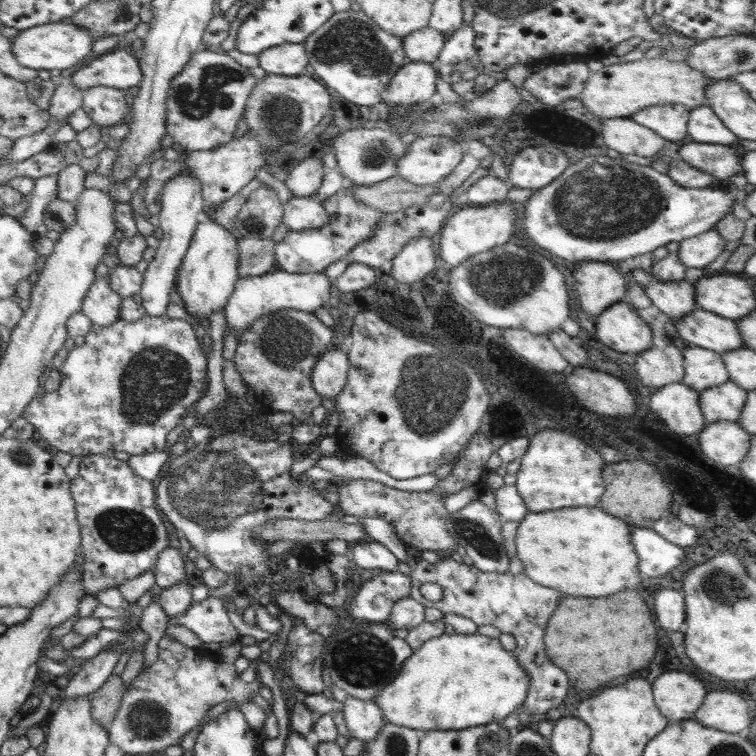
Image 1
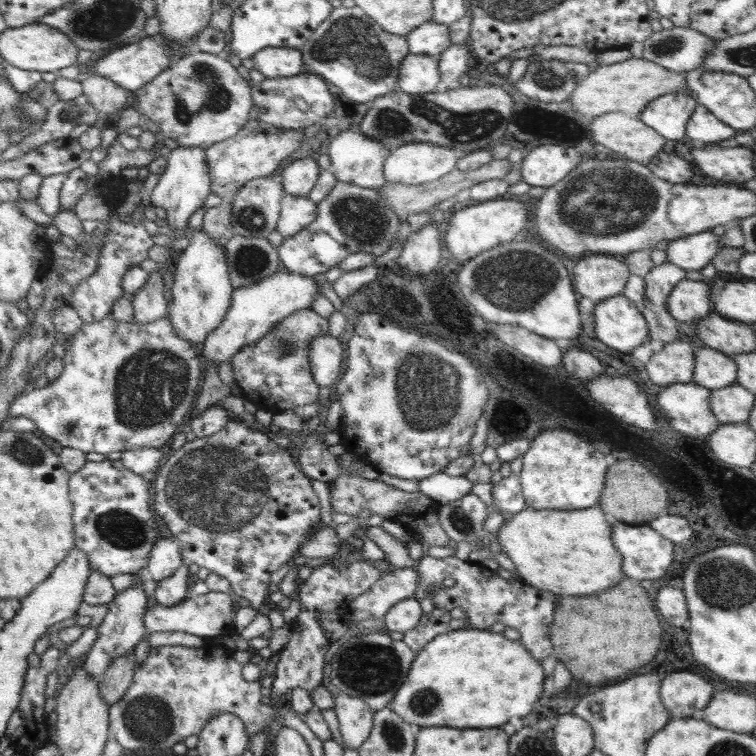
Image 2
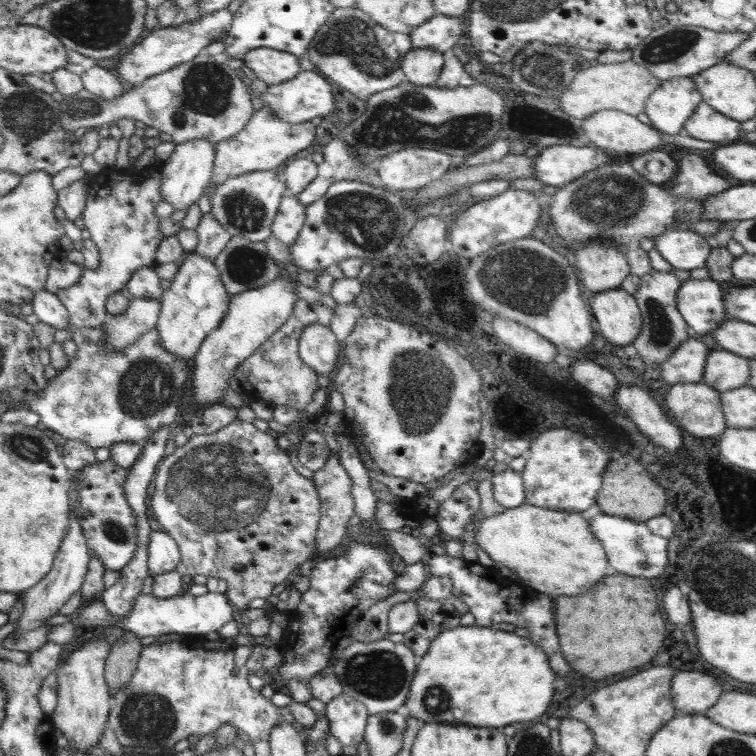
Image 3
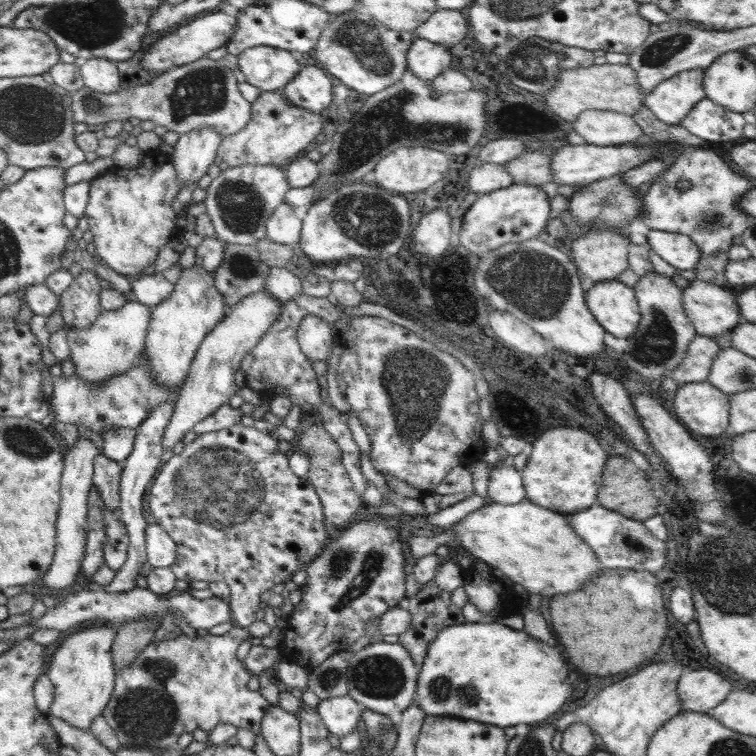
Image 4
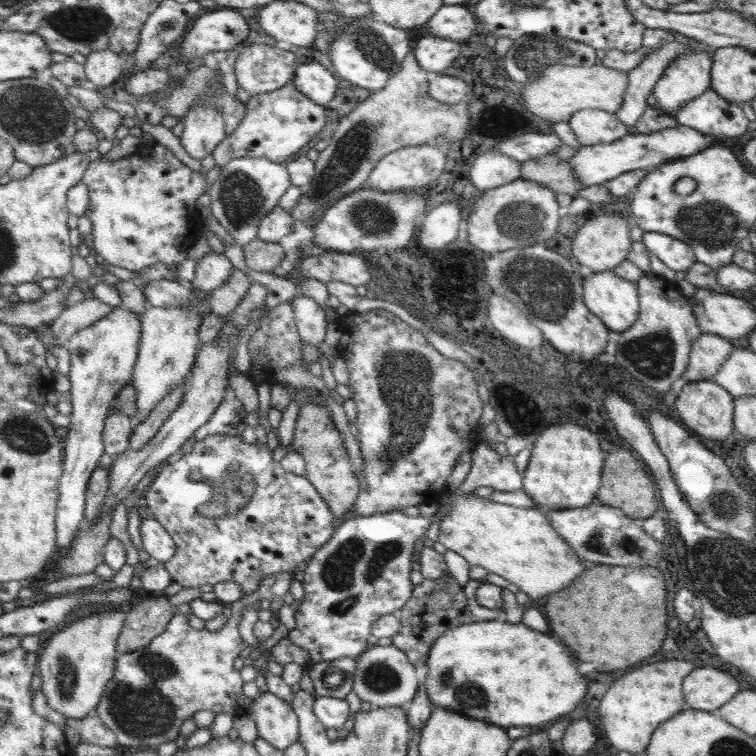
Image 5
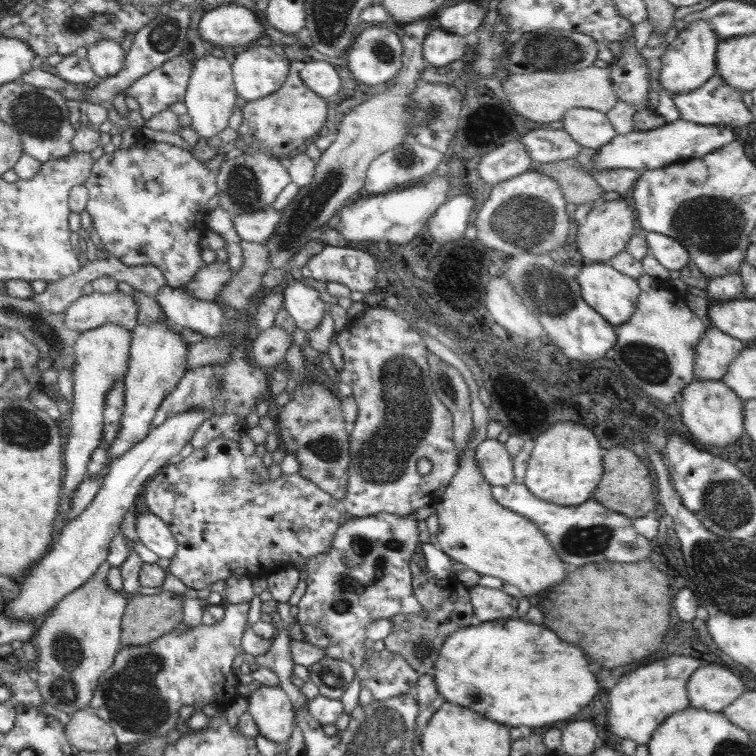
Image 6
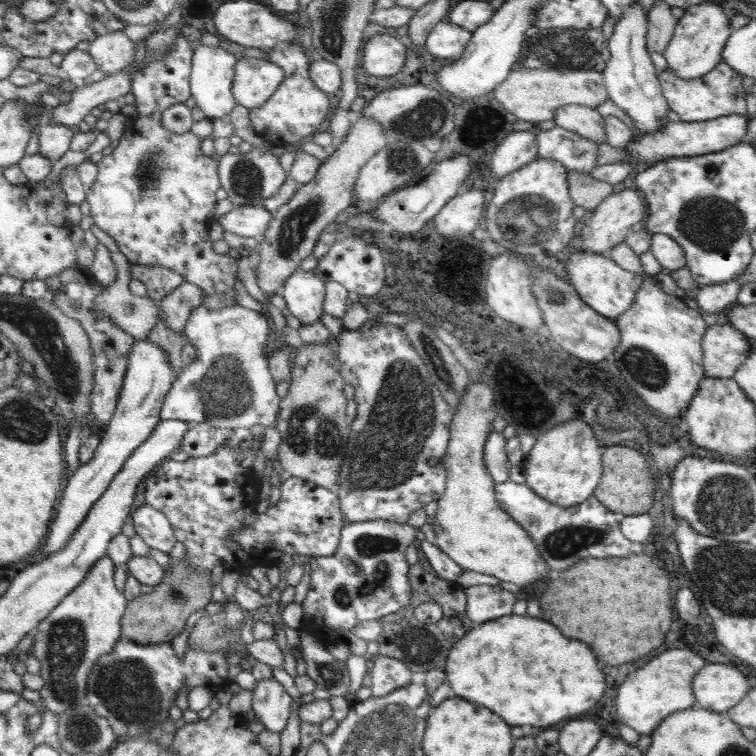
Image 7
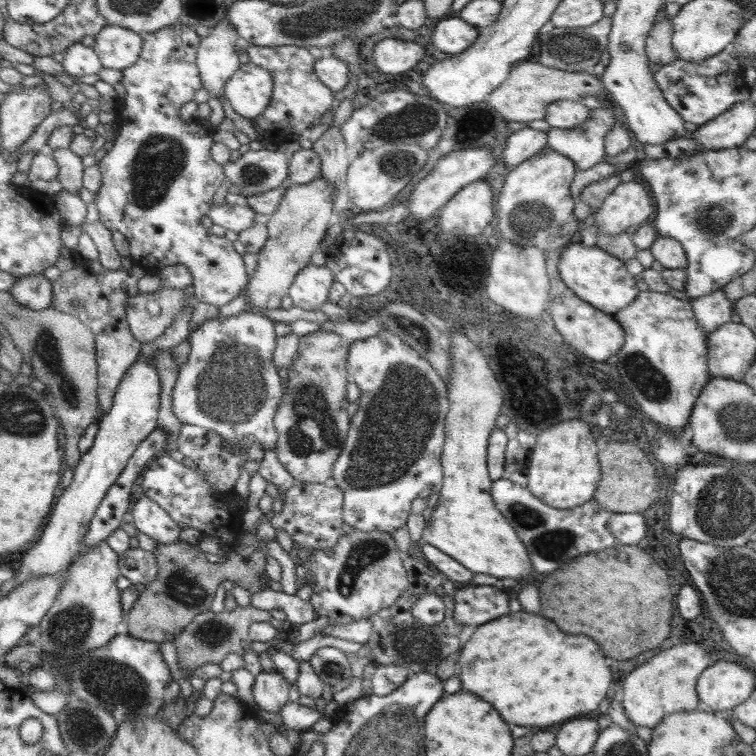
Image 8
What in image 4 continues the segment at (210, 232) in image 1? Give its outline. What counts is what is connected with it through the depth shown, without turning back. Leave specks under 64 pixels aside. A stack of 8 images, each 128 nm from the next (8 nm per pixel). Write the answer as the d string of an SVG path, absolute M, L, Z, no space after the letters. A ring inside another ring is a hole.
M195 264L184 269L169 297L152 308L145 354L149 358L149 369L159 384L178 388L190 370L196 351L204 337L225 316L223 296L214 284L214 277L204 266Z

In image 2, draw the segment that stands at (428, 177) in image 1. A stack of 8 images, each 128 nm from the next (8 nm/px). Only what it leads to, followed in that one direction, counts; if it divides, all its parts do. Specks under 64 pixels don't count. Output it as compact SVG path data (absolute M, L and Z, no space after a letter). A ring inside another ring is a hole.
M409 142L389 152L383 164L387 182L419 185L442 178L459 161L456 150L429 142Z

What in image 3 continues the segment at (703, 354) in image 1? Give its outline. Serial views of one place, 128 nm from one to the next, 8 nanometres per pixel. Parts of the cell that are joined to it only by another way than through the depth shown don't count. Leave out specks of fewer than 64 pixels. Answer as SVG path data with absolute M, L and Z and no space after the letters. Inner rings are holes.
M720 348L710 350L702 382L719 392L749 384L749 359Z

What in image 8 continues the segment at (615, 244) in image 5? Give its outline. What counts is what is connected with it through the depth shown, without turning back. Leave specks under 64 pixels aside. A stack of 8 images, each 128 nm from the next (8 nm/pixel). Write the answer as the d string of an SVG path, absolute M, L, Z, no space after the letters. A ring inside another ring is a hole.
M631 180L612 190L599 208L594 225L614 236L626 228L643 224L652 219L655 205L647 186Z

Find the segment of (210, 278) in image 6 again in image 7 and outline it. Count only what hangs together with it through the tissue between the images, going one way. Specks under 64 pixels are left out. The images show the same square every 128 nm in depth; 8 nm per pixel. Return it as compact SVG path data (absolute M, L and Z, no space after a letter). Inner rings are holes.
M183 281L178 288L161 299L159 304L167 327L183 334L191 309L202 305L204 296L206 294L199 286Z

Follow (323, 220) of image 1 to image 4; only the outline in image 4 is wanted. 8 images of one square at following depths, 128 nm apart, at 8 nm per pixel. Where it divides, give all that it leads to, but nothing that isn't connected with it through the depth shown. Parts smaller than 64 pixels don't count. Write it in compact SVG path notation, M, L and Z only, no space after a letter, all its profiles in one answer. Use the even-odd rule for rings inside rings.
M285 202L278 205L266 222L265 236L278 244L299 242L303 220Z

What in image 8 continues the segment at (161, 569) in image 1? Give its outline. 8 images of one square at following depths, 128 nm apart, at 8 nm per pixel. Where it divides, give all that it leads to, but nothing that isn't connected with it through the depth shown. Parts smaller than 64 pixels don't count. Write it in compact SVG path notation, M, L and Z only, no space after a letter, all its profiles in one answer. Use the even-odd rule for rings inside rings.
M150 498L138 499L131 513L137 530L150 536L157 544L178 542L181 531L179 524Z

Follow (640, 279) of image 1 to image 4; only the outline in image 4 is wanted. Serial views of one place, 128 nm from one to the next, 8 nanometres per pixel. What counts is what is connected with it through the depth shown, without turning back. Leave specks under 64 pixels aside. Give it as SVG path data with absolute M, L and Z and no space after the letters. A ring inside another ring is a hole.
M694 280L682 296L686 316L698 335L727 336L744 320L737 298L728 287Z

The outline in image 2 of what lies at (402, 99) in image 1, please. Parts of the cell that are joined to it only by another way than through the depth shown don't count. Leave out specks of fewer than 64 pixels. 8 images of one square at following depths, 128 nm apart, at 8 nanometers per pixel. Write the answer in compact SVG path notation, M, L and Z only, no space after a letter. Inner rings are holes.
M409 53L401 63L397 86L406 94L424 94L436 90L441 81L438 57L414 56Z

